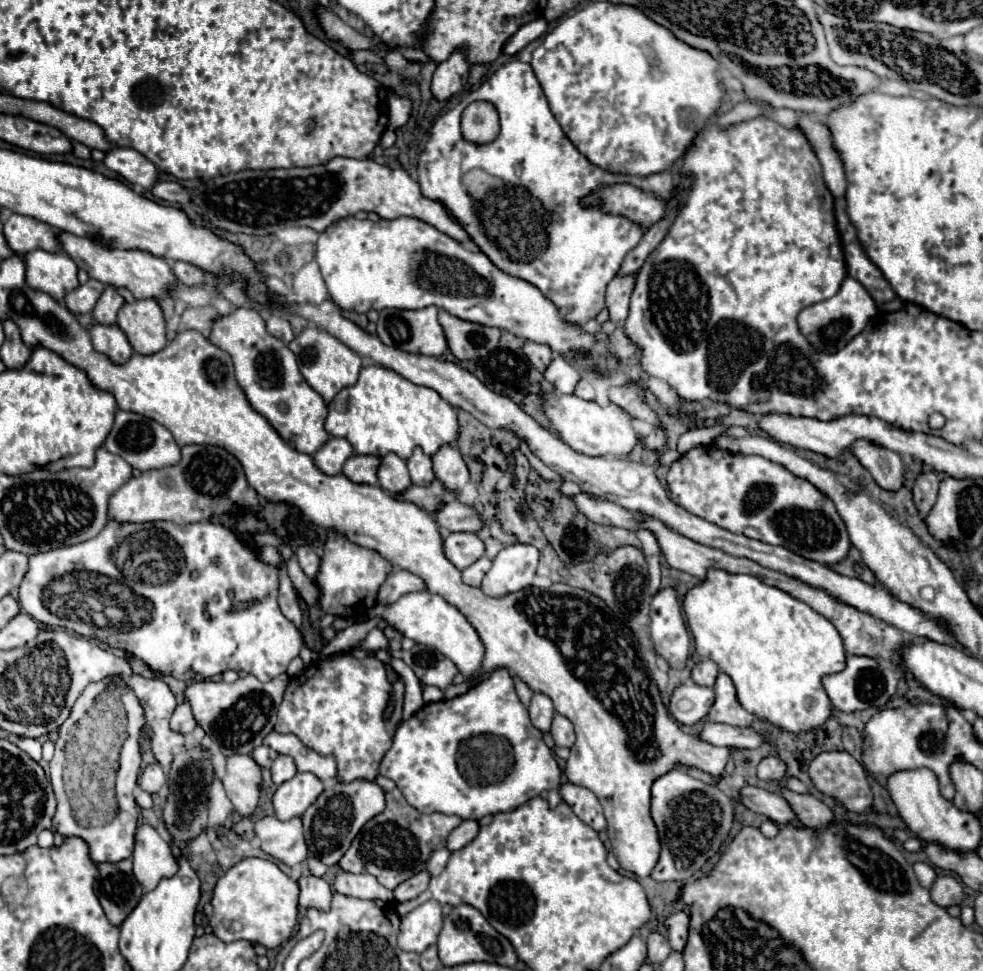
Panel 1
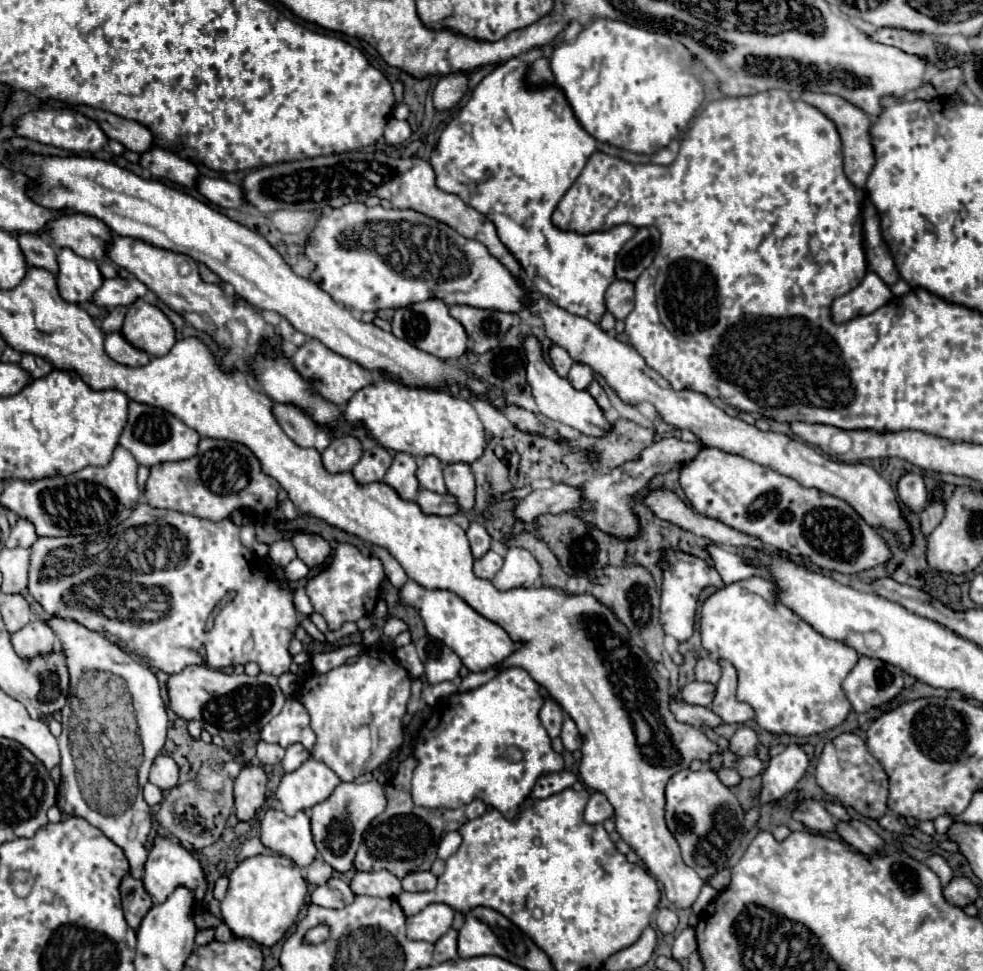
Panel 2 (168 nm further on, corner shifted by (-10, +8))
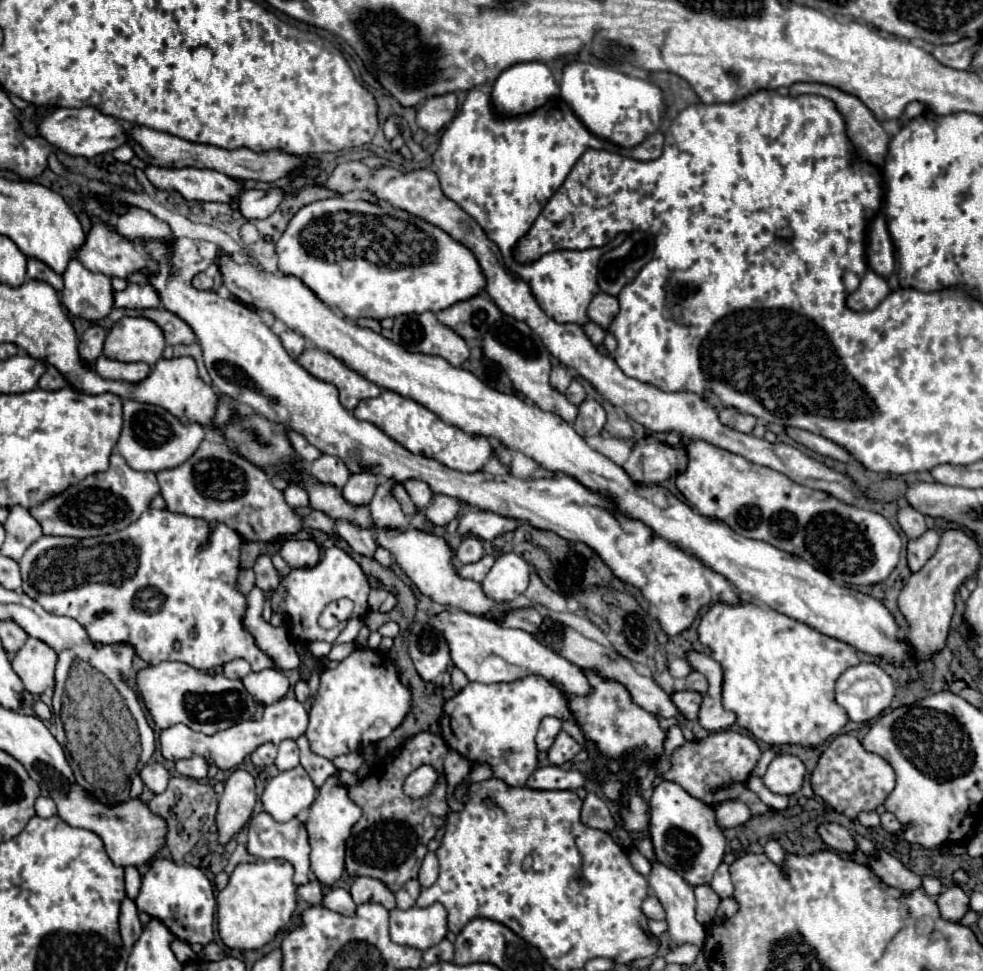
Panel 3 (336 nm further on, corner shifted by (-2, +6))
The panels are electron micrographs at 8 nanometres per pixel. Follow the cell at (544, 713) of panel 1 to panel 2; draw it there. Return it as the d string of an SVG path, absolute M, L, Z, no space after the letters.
M545 698L543 706L539 710L539 718L541 718L541 722L543 722L543 726L545 726L545 730L549 732L551 738L559 736L565 714L563 714L563 710L551 698Z

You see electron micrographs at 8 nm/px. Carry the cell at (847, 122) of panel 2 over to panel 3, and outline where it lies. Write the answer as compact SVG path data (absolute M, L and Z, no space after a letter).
M799 82L799 84L793 84L789 88L789 94L803 94L803 92L809 92L809 94L819 94L819 96L825 96L829 100L833 100L837 104L837 110L845 116L845 122L847 122L847 134L849 138L853 140L853 144L857 146L857 154L861 160L867 160L871 164L885 164L885 158L887 158L887 150L889 150L889 134L883 130L883 126L879 124L879 120L873 116L873 112L853 94L847 94L839 88L833 88L833 86L827 86L827 84L807 84L807 82Z

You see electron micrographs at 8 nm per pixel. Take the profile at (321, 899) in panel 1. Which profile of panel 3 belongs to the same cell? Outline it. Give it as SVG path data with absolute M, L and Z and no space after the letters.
M339 886L329 888L329 890L325 892L325 896L323 896L323 906L329 908L329 910L333 910L333 912L339 912L339 914L343 914L343 916L353 916L353 914L355 914L355 908L357 908L357 904L353 902L351 894L349 894L347 890L339 888Z

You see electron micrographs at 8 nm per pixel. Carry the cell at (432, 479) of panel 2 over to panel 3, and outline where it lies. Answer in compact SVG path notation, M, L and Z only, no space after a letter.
M405 482L403 486L405 486L407 494L411 496L413 504L417 506L417 510L425 510L429 506L433 494L431 494L429 486L425 486L425 482Z

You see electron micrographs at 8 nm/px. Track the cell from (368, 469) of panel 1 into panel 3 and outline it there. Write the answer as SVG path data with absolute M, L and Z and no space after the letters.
M369 472L365 474L351 474L347 484L341 490L341 496L353 506L367 506L375 494L377 478Z

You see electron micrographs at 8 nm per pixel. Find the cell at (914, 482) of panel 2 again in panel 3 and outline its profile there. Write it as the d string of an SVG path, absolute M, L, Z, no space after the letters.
M903 506L899 508L899 526L903 528L905 536L909 540L915 540L919 538L925 530L927 530L927 524L925 524L925 516L923 514L917 514L917 510L913 510L911 506Z

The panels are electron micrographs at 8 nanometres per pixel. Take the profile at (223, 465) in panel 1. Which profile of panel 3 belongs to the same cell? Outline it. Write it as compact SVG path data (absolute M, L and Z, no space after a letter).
M203 440L187 462L159 472L157 482L167 510L203 518L205 522L223 522L247 542L271 542L279 536L297 534L303 528L303 516L285 502L283 492L269 482L267 474L217 440Z

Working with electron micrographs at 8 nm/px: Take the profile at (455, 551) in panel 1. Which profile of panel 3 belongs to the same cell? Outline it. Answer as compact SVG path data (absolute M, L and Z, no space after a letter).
M473 536L463 538L463 542L461 542L459 548L457 548L457 560L459 560L461 564L477 562L477 560L483 558L483 554L485 554L485 550L483 550L479 538L473 538Z

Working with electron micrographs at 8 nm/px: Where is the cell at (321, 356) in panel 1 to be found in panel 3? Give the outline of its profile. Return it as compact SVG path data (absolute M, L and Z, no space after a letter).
M305 350L297 362L301 362L301 366L305 366L305 370L309 370L309 374L313 374L315 378L321 378L323 382L337 386L341 404L347 410L353 410L361 400L377 398L381 394L381 388L377 384L351 370L327 352Z

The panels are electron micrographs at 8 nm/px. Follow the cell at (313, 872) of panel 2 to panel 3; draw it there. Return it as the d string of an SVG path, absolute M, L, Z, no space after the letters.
M311 880L309 884L297 888L297 896L301 900L305 900L307 904L311 904L311 906L319 906L321 900L323 900L323 888L321 888L321 884L317 880Z

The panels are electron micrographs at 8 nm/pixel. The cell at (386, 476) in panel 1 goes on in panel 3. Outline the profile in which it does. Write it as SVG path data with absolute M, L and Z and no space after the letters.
M393 480L381 482L369 504L371 520L381 530L405 530L409 524L409 518L403 514L399 502L389 494L389 486L393 484Z

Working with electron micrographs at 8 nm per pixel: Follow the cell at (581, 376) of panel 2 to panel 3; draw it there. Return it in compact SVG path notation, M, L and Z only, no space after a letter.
M571 382L571 386L569 386L569 390L567 390L567 400L571 402L571 404L575 404L575 406L579 406L585 398L587 398L587 394L585 394L585 388L579 384L579 382Z

